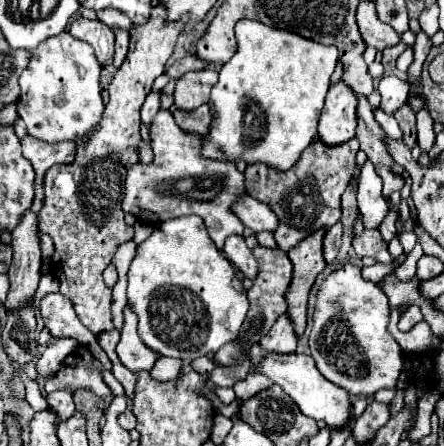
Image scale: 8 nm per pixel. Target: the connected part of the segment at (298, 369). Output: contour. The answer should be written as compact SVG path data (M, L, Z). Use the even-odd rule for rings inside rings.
M253 345L251 349L251 363L253 369L271 377L273 383L281 385L281 389L297 403L297 407L301 409L303 415L309 415L315 421L325 421L325 425L329 429L335 427L349 427L351 419L353 419L353 403L349 393L343 387L337 387L335 383L327 381L319 369L315 367L315 361L311 355L275 355L269 353L265 355L263 349L259 345Z

